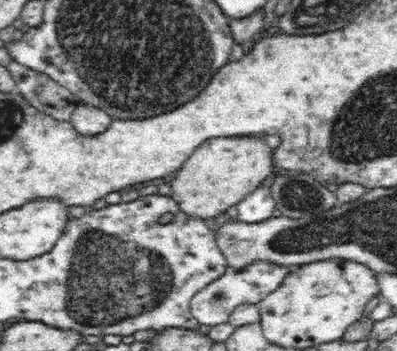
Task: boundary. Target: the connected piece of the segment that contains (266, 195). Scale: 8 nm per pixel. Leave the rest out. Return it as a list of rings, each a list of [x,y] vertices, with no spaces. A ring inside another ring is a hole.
[[[260,185],[236,206],[237,220],[247,223],[262,222],[272,218],[275,209],[276,202],[273,200],[273,194],[270,193],[270,187]]]

